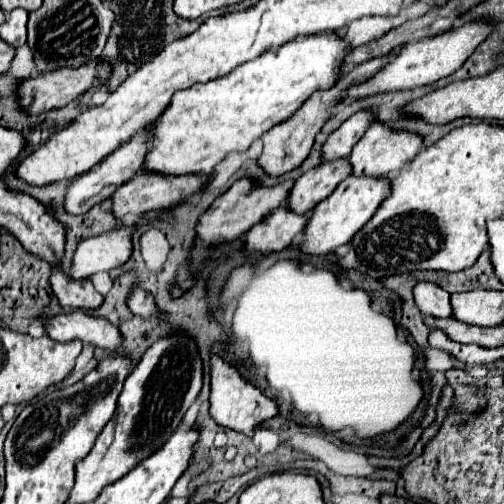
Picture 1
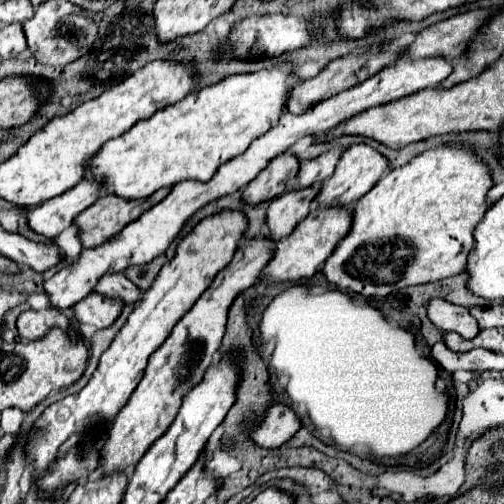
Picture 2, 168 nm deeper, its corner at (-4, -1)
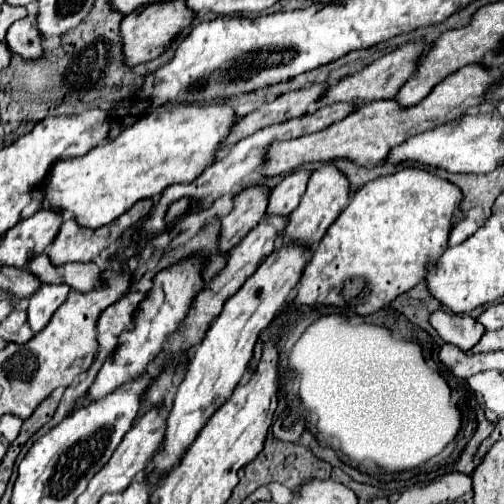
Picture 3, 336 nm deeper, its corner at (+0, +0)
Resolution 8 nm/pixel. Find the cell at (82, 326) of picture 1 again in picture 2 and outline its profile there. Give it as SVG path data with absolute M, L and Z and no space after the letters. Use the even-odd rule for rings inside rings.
M45 308L45 310L25 310L19 318L17 318L17 332L23 340L37 340L43 338L49 328L63 328L69 330L71 320L53 310L53 308Z

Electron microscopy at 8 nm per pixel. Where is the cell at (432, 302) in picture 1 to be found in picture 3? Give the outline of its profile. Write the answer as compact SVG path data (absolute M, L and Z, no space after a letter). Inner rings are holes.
M441 309L431 313L429 323L435 327L435 331L439 333L439 337L445 343L457 345L461 351L467 351L473 345L477 345L481 335L485 333L481 323L477 323L473 317L447 313L447 311L441 311Z

